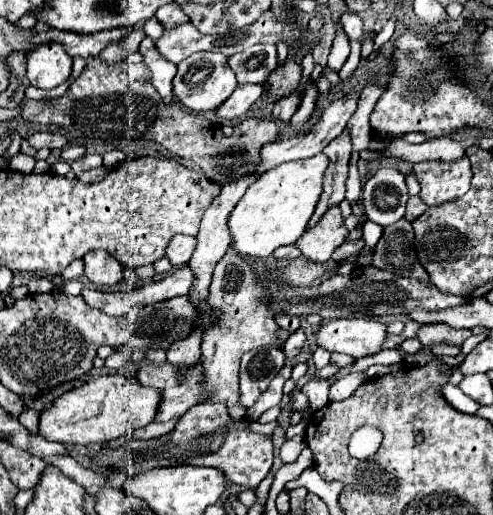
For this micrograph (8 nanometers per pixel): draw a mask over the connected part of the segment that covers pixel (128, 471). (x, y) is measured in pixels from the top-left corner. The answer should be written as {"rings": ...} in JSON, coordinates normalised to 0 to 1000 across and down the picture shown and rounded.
{"rings":[[[404,783],[383,794],[355,833],[323,852],[274,852],[266,849],[254,864],[229,872],[205,872],[185,880],[189,915],[197,918],[233,918],[237,938],[258,942],[258,934],[310,907],[359,907],[359,903],[412,903],[440,907],[456,915],[460,934],[517,950],[554,903],[554,864],[546,845],[525,845],[505,837],[505,817],[469,817],[456,786],[420,786]]]}

